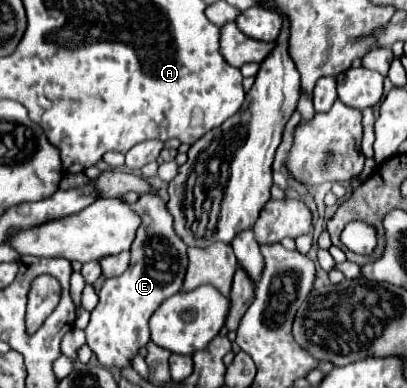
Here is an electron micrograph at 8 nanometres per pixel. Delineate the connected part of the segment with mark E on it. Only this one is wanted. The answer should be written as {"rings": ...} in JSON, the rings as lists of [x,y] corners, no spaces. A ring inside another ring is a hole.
{"rings":[[[150,190],[140,194],[140,198],[132,204],[132,210],[142,222],[130,246],[130,266],[126,274],[102,284],[98,292],[100,300],[90,314],[90,324],[86,326],[86,344],[92,348],[98,362],[106,368],[116,366],[118,370],[130,366],[138,350],[148,344],[150,316],[166,298],[180,292],[188,266],[188,246],[174,232],[174,220],[166,208],[166,200],[156,190]]]}

